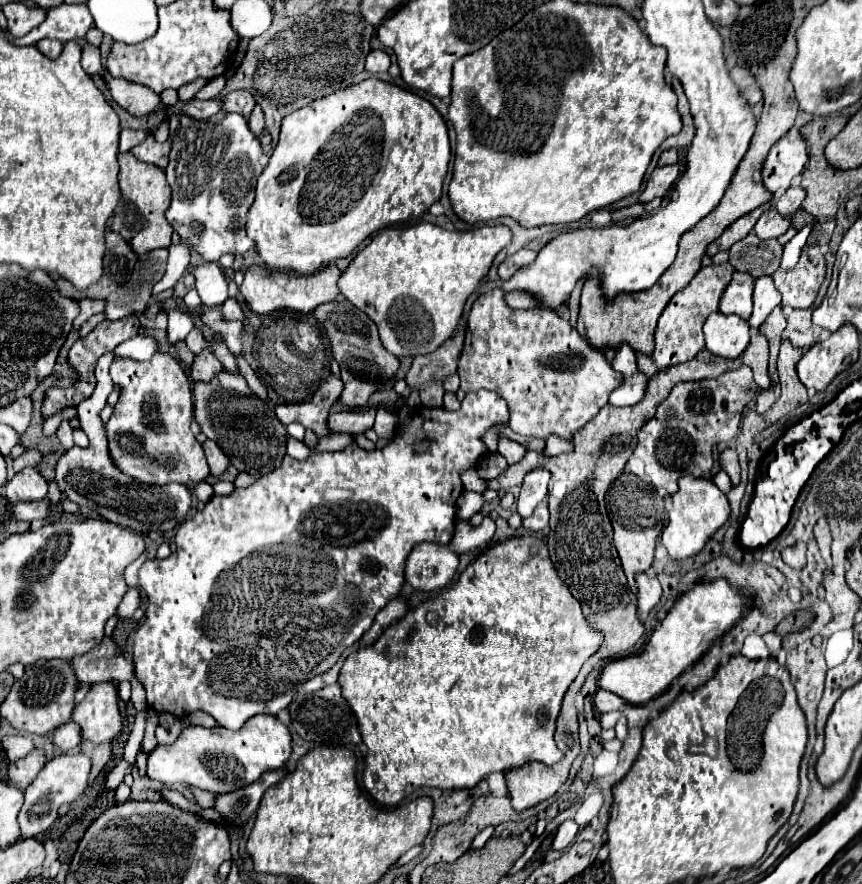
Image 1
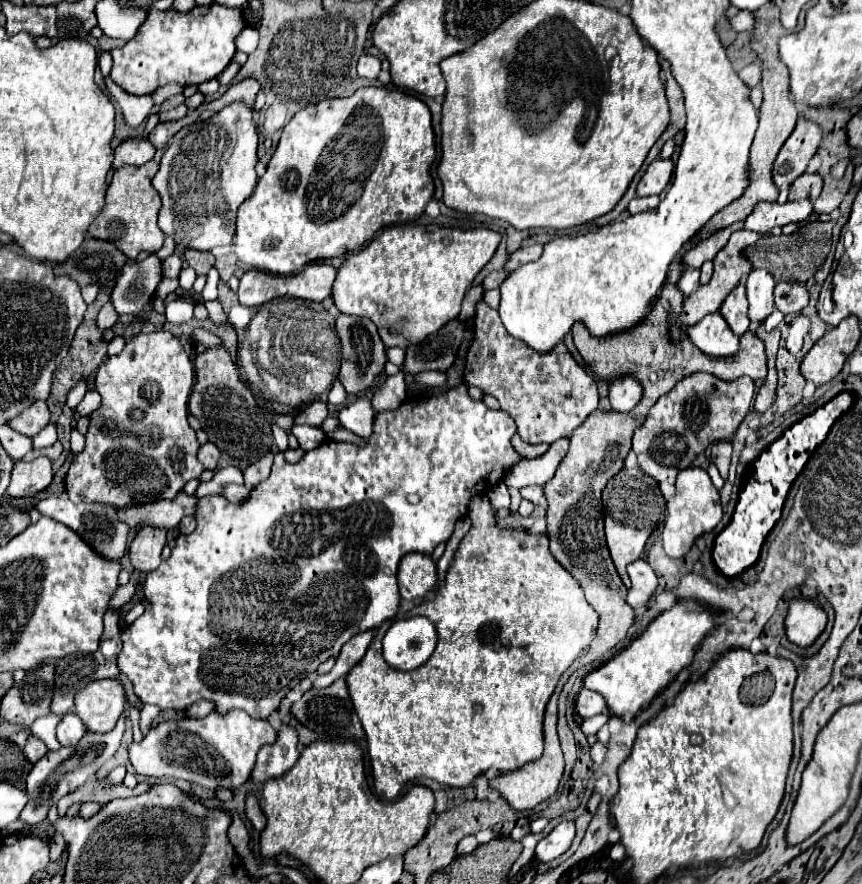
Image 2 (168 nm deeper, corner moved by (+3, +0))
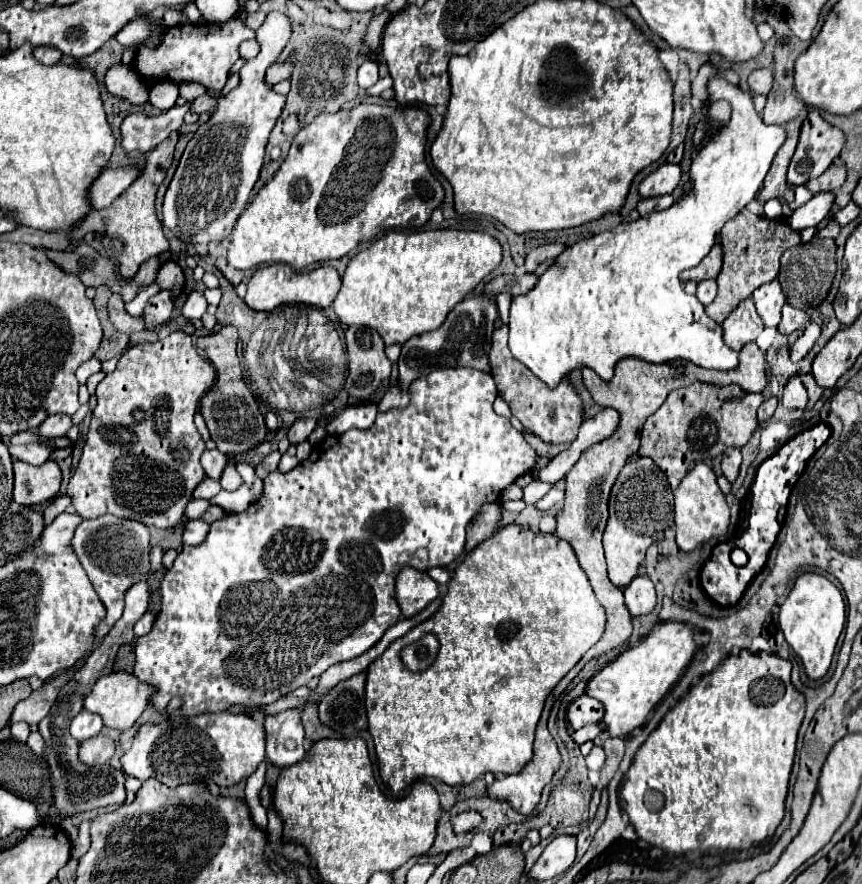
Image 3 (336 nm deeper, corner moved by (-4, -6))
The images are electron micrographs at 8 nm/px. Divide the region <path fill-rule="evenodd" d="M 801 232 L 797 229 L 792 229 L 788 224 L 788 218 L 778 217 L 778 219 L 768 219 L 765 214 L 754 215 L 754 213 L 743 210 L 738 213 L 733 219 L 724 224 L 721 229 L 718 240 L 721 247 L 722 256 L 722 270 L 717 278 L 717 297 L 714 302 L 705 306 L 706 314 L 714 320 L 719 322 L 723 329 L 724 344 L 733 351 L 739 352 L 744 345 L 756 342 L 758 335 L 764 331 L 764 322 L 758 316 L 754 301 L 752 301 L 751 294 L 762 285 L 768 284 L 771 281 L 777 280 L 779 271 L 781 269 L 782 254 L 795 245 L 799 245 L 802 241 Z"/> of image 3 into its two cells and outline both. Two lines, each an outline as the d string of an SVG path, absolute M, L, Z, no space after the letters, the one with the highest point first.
M743 210L733 219L727 221L718 236L721 252L723 254L723 263L722 270L717 278L717 297L714 298L712 304L705 306L706 314L709 315L714 322L722 324L722 322L732 314L732 311L738 307L741 301L751 298L751 294L762 285L777 280L781 269L782 254L786 250L795 247L795 245L799 245L802 241L800 235L800 230L792 229L792 226L788 224L788 218L786 217L768 219L765 214L754 215L754 213L748 210Z
M752 298L741 301L721 326L724 344L736 352L742 350L744 345L756 342L756 338L765 328Z

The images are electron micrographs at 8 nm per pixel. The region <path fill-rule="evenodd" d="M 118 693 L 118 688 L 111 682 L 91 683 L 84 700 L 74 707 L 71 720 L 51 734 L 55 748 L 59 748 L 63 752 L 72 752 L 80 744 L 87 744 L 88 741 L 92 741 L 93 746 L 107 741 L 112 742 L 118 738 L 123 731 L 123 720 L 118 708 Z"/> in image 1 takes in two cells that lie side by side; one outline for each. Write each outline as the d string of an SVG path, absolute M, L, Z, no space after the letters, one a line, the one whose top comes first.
M111 682L91 683L84 700L73 709L71 720L81 728L84 744L112 742L123 731L118 688Z
M68 720L64 726L54 730L51 736L55 748L59 748L63 752L72 752L80 744L84 745L81 728L73 720Z

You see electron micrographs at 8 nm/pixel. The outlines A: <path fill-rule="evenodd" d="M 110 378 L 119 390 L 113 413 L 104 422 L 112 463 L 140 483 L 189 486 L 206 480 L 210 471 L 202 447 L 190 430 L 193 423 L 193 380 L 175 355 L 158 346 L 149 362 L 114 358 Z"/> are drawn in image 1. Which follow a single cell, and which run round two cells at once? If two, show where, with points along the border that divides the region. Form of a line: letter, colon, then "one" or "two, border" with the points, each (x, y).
A: one

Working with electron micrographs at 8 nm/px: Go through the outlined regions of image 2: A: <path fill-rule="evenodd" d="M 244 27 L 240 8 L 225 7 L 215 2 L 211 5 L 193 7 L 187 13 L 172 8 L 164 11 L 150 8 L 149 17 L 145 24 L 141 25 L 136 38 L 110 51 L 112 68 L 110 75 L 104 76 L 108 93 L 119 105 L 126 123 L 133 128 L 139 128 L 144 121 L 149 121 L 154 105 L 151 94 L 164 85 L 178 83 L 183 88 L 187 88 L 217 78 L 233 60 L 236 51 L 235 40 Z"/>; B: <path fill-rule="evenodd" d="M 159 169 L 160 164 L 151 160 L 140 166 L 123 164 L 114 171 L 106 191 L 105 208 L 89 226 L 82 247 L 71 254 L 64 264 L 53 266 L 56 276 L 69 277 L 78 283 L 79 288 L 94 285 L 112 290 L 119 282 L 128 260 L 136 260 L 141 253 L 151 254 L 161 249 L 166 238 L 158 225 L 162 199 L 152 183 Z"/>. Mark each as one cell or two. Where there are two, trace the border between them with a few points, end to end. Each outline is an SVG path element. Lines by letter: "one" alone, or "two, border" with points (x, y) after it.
A: two, border (109, 76), (128, 92), (150, 95)
B: two, border (87, 236), (110, 240), (128, 259)

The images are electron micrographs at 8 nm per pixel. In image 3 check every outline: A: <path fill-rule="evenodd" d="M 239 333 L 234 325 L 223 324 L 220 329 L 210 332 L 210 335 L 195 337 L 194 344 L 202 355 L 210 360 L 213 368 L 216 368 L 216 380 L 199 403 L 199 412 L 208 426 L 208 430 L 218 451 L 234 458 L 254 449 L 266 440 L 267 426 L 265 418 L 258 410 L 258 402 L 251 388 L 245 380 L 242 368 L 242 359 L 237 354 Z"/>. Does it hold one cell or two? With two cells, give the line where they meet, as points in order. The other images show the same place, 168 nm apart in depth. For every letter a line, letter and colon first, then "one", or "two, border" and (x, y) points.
A: one

